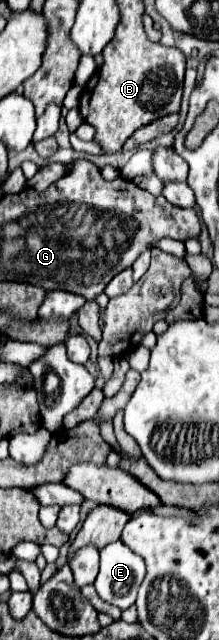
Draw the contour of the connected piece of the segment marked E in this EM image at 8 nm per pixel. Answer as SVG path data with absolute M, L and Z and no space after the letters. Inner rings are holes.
M118 539L100 549L100 573L94 587L106 603L124 611L136 601L144 573L146 563L142 557Z

